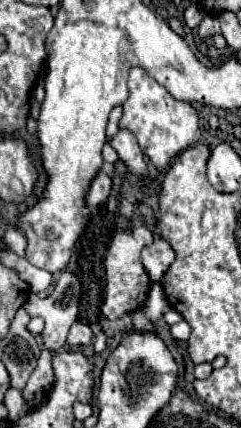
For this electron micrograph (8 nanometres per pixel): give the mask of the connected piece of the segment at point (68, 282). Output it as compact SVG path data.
M64 270L60 274L52 294L48 294L46 298L40 298L36 294L28 296L28 302L24 304L26 312L30 316L42 316L46 320L46 328L42 334L46 350L58 350L66 344L66 334L78 318L80 296L80 278L70 270Z

